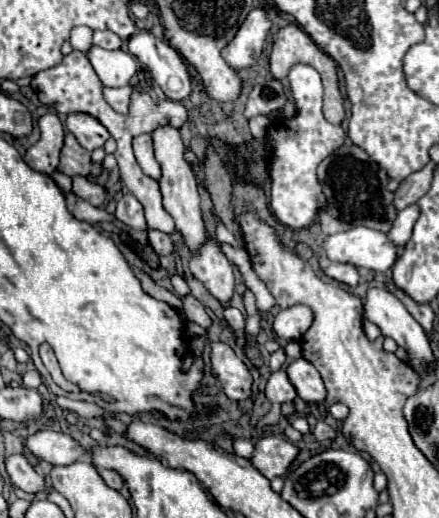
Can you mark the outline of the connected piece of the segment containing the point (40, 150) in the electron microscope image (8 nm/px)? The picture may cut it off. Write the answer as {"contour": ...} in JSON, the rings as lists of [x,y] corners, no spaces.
{"contour":[[[47,113],[39,119],[41,139],[27,149],[25,163],[45,175],[53,175],[53,171],[59,165],[59,153],[63,147],[63,125],[55,113]]]}

